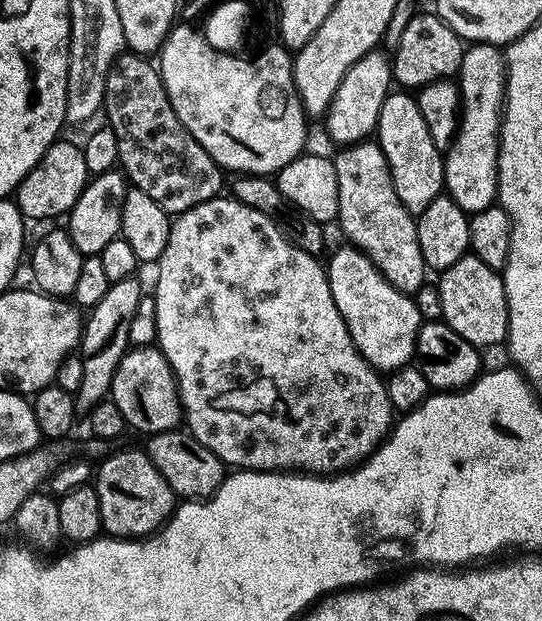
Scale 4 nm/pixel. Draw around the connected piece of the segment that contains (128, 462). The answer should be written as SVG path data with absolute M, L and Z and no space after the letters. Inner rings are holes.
M144 449L115 451L99 460L94 471L94 486L102 509L102 528L109 536L118 539L155 535L172 515L178 503L177 496Z

